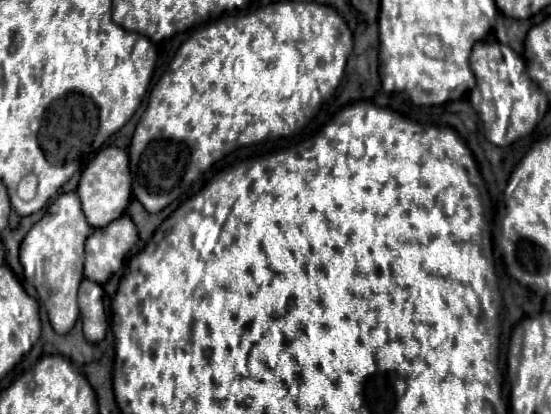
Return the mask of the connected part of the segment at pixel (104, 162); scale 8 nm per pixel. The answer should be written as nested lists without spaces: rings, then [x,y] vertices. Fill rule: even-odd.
[[[116,146],[102,148],[82,172],[82,178],[76,190],[82,202],[84,216],[90,222],[90,226],[104,228],[126,212],[126,206],[130,202],[130,184],[132,180],[130,180],[130,168],[128,168],[128,152]]]

